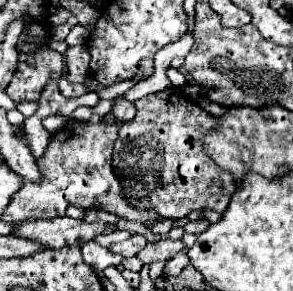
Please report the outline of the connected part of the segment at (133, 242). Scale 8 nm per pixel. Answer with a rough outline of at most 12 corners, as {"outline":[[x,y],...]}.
{"outline":[[143,235],[111,245],[123,257],[135,257],[145,245]]}

